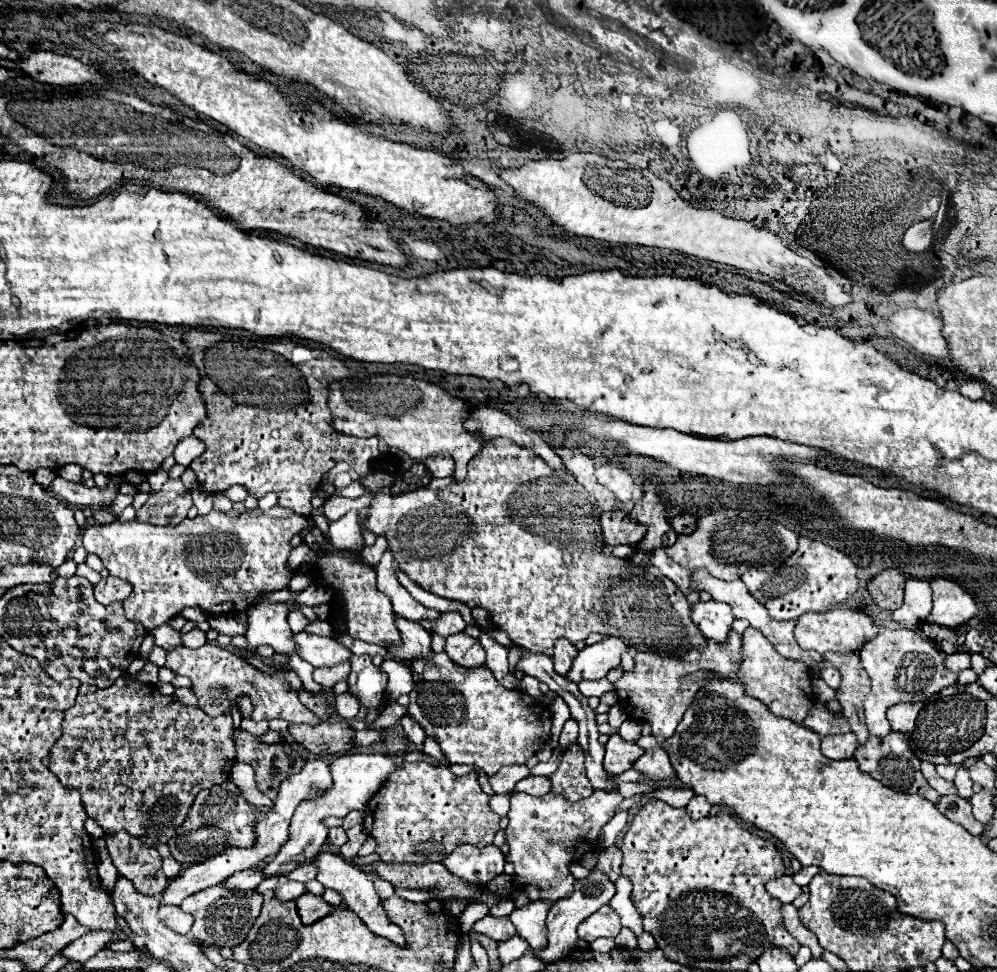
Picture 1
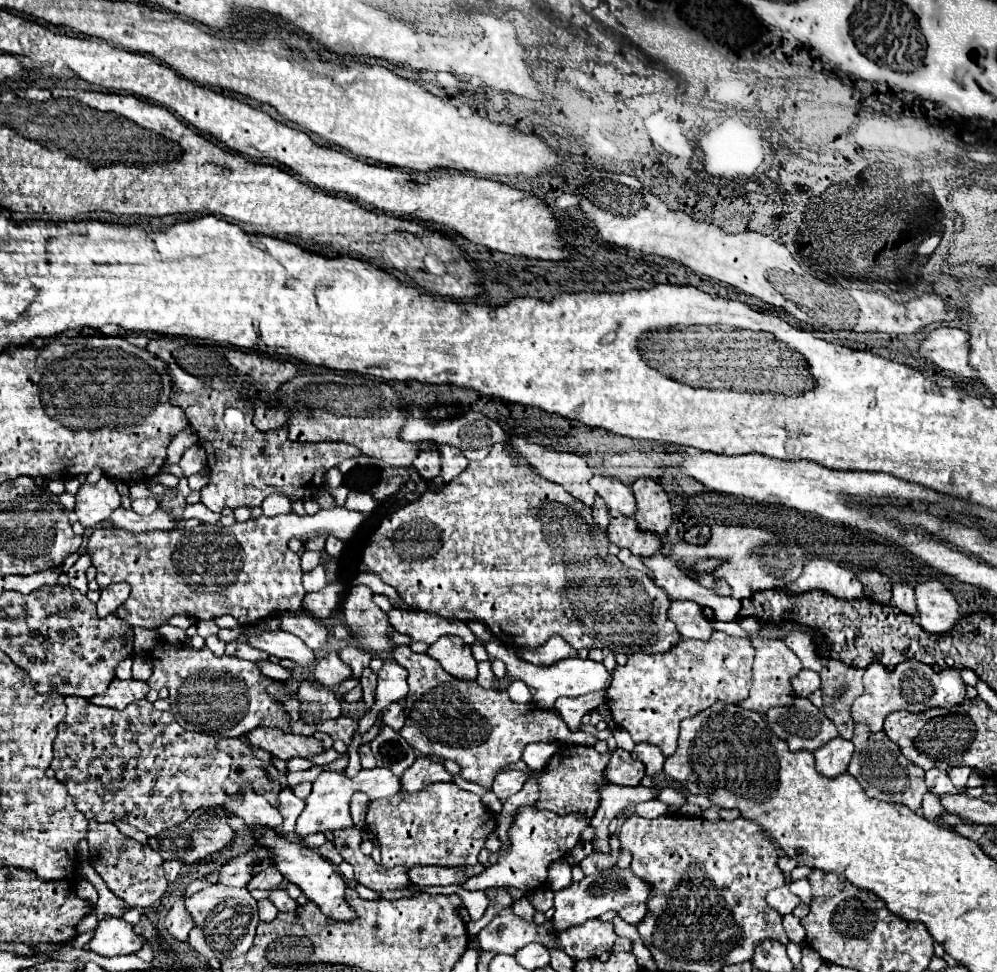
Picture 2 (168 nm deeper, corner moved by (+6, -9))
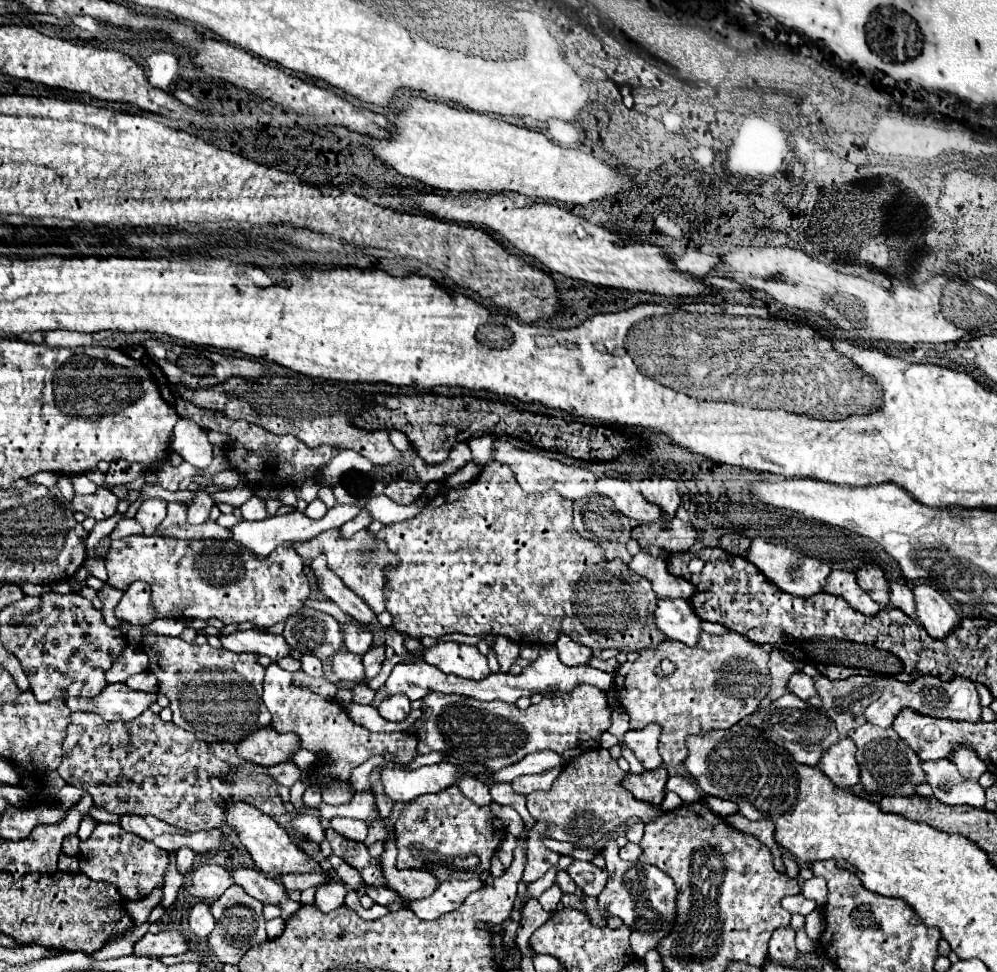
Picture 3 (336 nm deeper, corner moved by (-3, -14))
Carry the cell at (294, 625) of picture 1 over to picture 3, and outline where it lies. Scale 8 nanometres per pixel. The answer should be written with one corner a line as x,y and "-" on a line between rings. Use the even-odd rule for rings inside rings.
309,607
301,609
285,621
283,637
291,649
311,653
321,661
335,655
343,645
339,623
331,615

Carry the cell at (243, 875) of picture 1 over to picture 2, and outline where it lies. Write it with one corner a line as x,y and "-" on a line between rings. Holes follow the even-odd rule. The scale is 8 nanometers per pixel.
268,866
264,872
254,876
246,888
248,890
272,890
272,888
280,886
282,882
284,882
284,876
274,866

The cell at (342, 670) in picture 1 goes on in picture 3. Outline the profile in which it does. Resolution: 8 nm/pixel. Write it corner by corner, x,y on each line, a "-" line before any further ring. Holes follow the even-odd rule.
337,651
333,661
331,661
333,673
341,679
341,681
353,681
353,683
361,683
365,679
363,673
363,663
359,657
355,657
349,651

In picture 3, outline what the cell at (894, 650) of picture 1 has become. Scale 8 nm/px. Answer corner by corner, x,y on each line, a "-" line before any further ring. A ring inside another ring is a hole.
921,675
911,683
901,683
895,677
887,677
887,687
881,693
877,701
873,701
865,709
865,719
873,725
879,725
883,729
891,727
897,713
903,709
913,709
921,715
929,717
943,717
943,719
963,719
963,721
979,721
981,719
981,705
977,697
975,683
971,679
963,677
953,677
951,681
941,681
939,677
933,675

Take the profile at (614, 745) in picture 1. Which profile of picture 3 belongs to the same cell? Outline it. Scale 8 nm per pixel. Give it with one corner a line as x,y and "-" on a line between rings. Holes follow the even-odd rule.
659,767
659,769
643,771
643,773
627,773
621,785
627,791
631,791
637,799
659,805
661,799
665,797
665,781
667,781
667,771

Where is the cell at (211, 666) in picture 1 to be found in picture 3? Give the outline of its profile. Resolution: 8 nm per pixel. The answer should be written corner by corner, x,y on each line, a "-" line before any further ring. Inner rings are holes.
147,635
141,641
141,649
149,657
149,671
157,675
159,693
171,701
173,721
185,731
195,733
201,741
229,741
239,743
247,735
259,731
261,727
271,725
271,715
261,699
261,665
255,661
253,653
231,653
219,651
209,645
187,643
181,637
163,637
163,635

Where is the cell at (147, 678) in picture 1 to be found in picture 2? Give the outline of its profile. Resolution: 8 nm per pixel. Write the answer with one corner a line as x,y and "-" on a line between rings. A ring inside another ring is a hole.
114,678
108,686
108,690
104,694
98,694
94,698
90,698
90,704
96,706
106,706
106,708
116,708
116,710
124,710
130,702
142,700
146,698
150,686
146,682
136,682
136,680
118,680

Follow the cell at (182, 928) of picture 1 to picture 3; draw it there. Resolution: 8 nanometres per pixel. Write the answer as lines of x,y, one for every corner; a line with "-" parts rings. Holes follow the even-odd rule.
197,903
191,911
189,911
189,931
199,937
199,939
205,939
213,927
215,927
215,919
213,915
209,913
209,905
207,903

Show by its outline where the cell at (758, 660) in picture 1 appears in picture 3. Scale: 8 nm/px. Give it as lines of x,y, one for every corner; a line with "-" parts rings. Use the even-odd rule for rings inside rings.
773,649
771,651
771,657
769,657
769,675
771,675
771,689
767,693
767,701
775,701
779,699
781,695
789,693
789,687
787,687
787,681
793,673
797,673
797,665
795,661
787,659
779,649

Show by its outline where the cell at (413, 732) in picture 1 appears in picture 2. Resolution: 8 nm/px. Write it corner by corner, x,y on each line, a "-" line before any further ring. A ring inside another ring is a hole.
392,702
388,708
384,708
382,720
384,720
384,724
390,726
392,730
400,730
400,728
402,728
402,722
406,720
404,708
402,708
398,702

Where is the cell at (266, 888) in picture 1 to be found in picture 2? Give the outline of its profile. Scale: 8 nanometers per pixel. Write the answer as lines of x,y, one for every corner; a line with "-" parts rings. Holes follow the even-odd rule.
285,788
279,793
278,810
283,816
283,833
295,831
296,821
305,808
305,802
294,795
290,788

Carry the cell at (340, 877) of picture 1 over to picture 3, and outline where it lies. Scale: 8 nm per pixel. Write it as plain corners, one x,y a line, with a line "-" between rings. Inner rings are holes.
235,803
227,807
227,821
229,825
239,833
241,843
251,853
255,867
267,875
285,875
285,873
321,873
319,863
315,863
301,847
297,847
287,831
275,823
273,817
261,813
259,809
247,805
247,803

